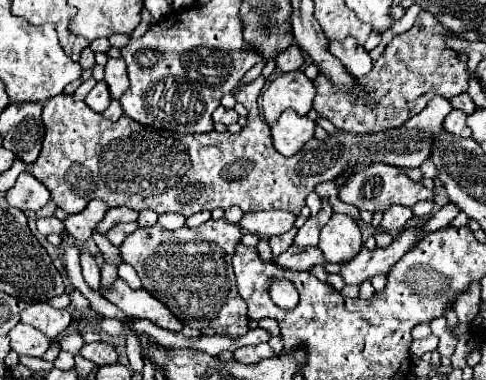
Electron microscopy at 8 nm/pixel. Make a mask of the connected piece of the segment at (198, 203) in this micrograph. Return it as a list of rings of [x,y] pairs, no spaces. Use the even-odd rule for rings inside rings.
[[[260,75],[252,83],[246,83],[236,89],[236,101],[244,103],[244,107],[248,110],[247,125],[236,135],[216,133],[216,131],[200,133],[200,135],[162,131],[162,129],[144,127],[126,115],[122,115],[120,121],[112,123],[104,119],[100,113],[90,111],[90,107],[86,107],[84,101],[76,103],[72,95],[58,95],[54,99],[48,99],[42,109],[42,123],[46,129],[46,137],[42,143],[40,157],[32,165],[32,175],[46,185],[56,205],[68,215],[80,213],[92,199],[102,199],[104,203],[108,203],[108,207],[126,205],[136,211],[140,209],[154,209],[156,213],[174,211],[174,213],[182,213],[184,217],[190,217],[200,211],[212,211],[218,207],[228,209],[232,205],[238,205],[244,213],[282,209],[294,215],[300,215],[306,195],[312,193],[318,183],[334,181],[338,179],[338,175],[346,175],[350,167],[366,167],[374,163],[386,163],[400,169],[420,167],[430,157],[434,139],[438,137],[438,131],[442,131],[444,117],[452,111],[450,101],[442,97],[434,97],[422,113],[408,119],[402,127],[394,127],[394,131],[382,131],[382,133],[370,133],[370,135],[336,131],[328,139],[310,139],[310,143],[306,143],[306,147],[292,157],[282,157],[278,151],[274,151],[270,143],[268,125],[262,121],[256,103],[258,93],[264,87],[264,81],[266,81],[264,75]]]

